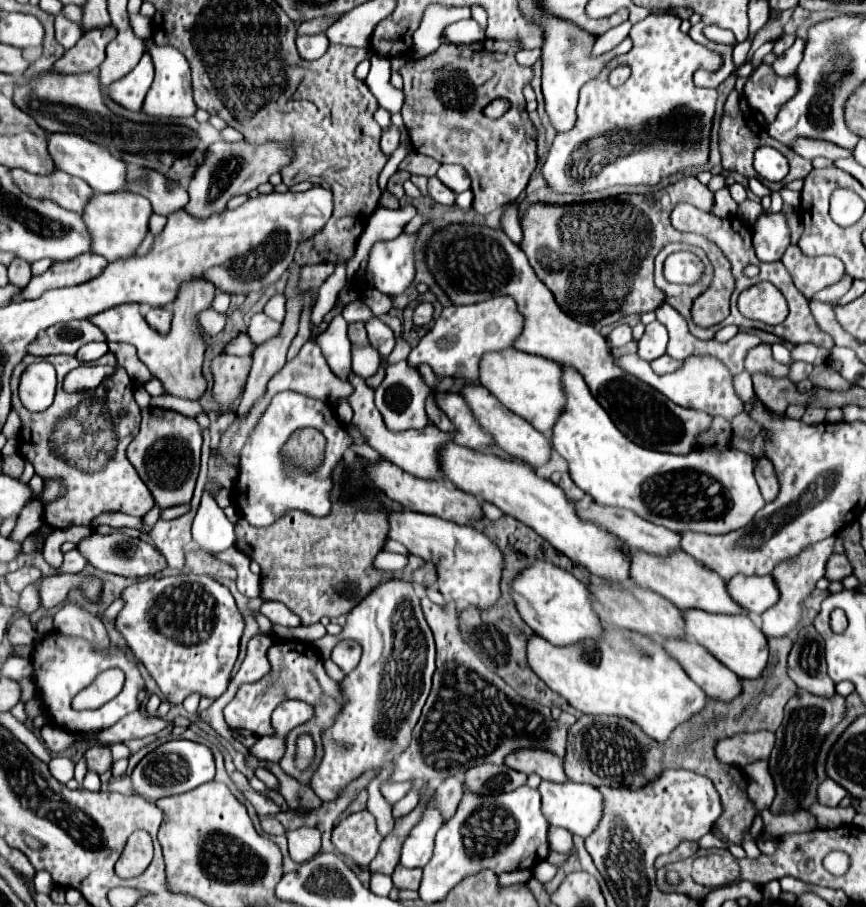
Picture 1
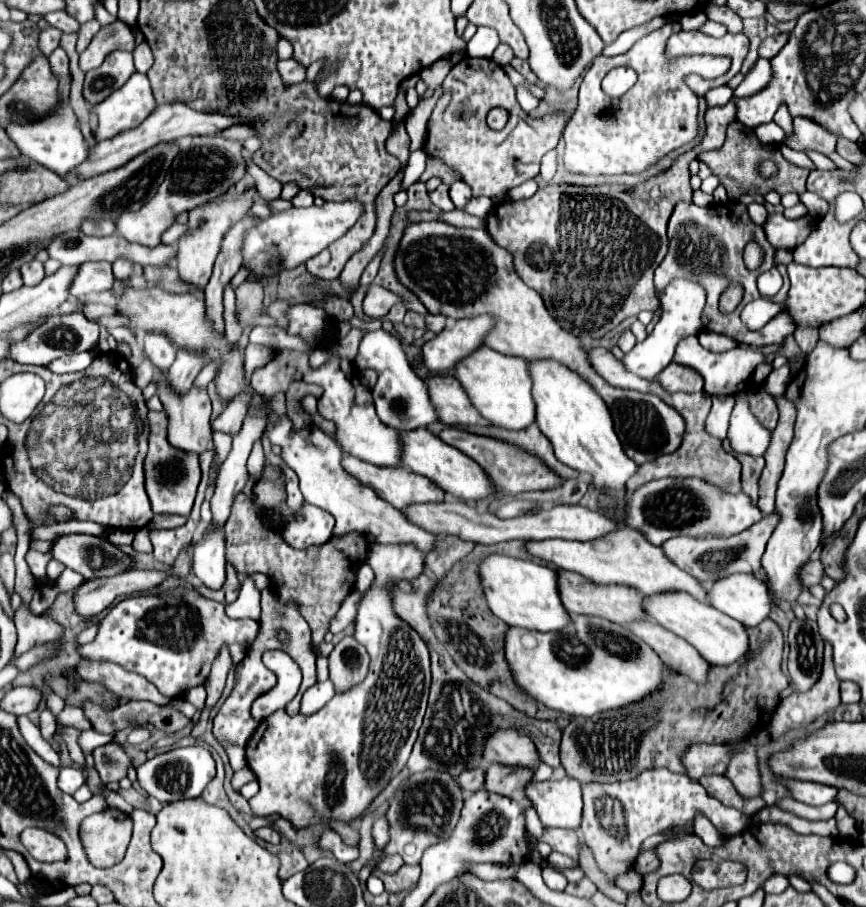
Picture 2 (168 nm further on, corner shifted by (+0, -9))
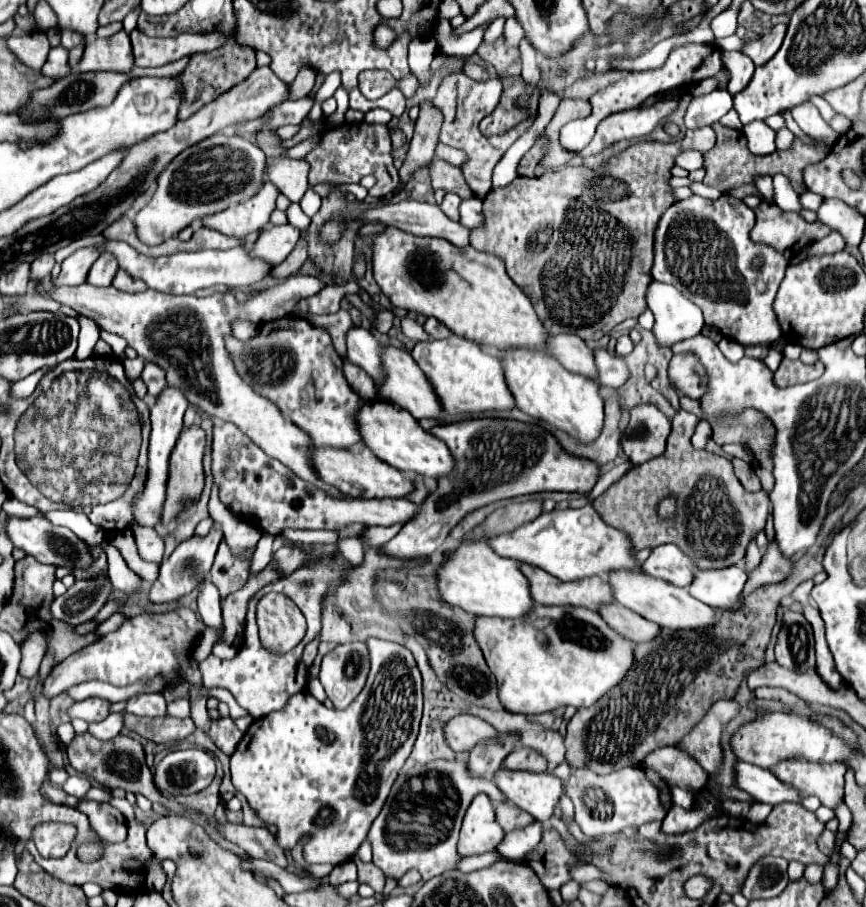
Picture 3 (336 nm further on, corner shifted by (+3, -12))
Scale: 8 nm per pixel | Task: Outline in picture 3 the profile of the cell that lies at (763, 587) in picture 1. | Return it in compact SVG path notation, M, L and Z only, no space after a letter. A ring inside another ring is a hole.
M725 567L715 571L699 571L693 579L689 593L709 607L719 607L727 611L737 611L741 607L741 591L745 587L747 575L741 567Z

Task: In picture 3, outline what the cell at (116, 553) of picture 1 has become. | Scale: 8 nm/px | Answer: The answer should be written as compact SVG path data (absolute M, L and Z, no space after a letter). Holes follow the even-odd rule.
M9 517L7 519L7 535L15 547L25 549L27 555L33 555L41 563L69 567L69 569L87 569L93 563L91 547L83 539L73 535L73 531L69 531L67 527L55 527L47 521L43 521L41 517L33 517L33 519Z

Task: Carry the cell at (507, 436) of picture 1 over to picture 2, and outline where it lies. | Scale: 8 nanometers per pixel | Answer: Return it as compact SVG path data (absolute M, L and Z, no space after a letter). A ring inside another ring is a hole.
M428 374L424 376L424 382L428 384L428 396L432 396L432 404L436 404L436 414L440 414L440 422L446 426L488 424L488 420L484 420L470 404L464 388L454 376Z

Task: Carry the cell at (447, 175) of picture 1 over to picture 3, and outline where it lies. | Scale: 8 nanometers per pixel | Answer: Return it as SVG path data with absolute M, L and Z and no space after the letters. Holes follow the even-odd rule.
M471 197L471 199L463 199L459 205L459 223L473 229L477 225L481 225L483 217L481 217L481 199Z

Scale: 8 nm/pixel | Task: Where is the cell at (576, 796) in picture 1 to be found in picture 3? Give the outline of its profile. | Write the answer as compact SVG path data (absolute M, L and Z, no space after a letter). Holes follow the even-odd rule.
M497 771L497 787L503 795L515 803L519 809L531 813L537 821L547 821L553 817L555 807L563 795L563 783L549 773L529 773L529 771Z

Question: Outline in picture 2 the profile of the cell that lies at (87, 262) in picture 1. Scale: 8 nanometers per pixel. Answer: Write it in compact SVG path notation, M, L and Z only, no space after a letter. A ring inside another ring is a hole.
M88 262L80 266L80 272L70 286L70 294L80 300L87 298L87 303L109 303L115 299L110 294L112 284L114 276L110 262Z

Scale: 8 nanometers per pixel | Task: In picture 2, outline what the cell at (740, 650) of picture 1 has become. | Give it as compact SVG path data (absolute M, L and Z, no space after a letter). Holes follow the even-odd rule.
M660 592L656 596L648 596L648 598L644 598L644 612L654 622L662 624L670 632L674 632L680 638L684 638L686 642L690 642L708 664L728 666L736 660L742 660L744 654L748 652L748 634L746 634L744 624L726 616L724 612L716 610L714 606L708 606L708 604L688 596L686 592ZM706 618L720 618L720 620L706 620Z

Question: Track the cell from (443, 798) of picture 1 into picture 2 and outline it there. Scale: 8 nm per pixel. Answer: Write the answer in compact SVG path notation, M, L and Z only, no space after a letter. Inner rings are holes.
M480 766L480 768L472 768L472 770L468 770L468 772L462 772L462 774L458 776L458 782L460 782L460 786L462 786L462 790L464 790L466 794L484 788L484 768Z

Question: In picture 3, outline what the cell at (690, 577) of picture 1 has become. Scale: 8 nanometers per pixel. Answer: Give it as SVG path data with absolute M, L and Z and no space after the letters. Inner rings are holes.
M626 461L601 475L587 495L589 501L585 507L541 513L525 527L519 527L513 533L499 535L497 539L489 539L489 547L493 547L493 551L501 557L541 567L561 581L577 581L611 571L643 571L641 563L633 555L635 547L631 543L631 537L625 531L605 525L597 511L593 511L593 500L618 481L632 466L631 462Z

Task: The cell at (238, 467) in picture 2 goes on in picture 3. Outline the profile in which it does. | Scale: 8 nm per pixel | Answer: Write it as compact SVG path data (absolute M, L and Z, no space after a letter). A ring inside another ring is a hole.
M215 523L207 535L203 535L203 537L189 537L189 539L181 541L175 547L175 551L169 555L169 559L165 559L161 563L159 577L149 587L149 599L153 603L167 603L167 601L179 599L181 595L191 593L197 587L197 583L201 583L201 579L209 573L209 567L213 563L213 557L215 557L215 551L217 551L221 539L223 539L223 529L221 529L219 523Z

